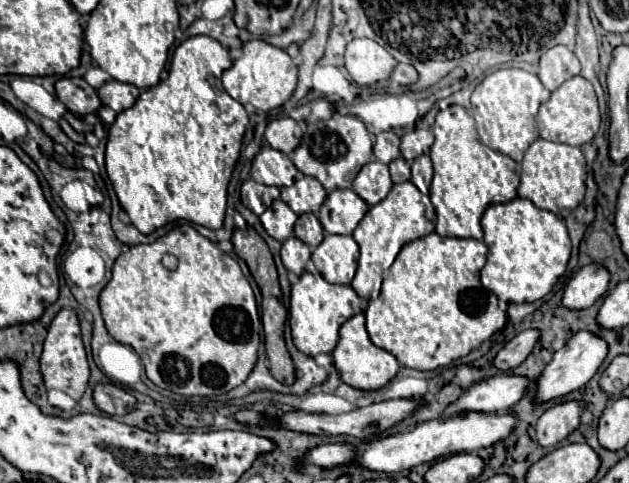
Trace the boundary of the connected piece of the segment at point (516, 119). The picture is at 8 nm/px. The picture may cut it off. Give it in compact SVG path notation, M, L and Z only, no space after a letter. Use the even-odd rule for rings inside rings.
M499 69L487 75L471 95L471 105L482 117L482 123L477 123L478 134L479 131L487 131L486 136L491 139L489 147L519 163L527 147L539 137L535 115L541 101L545 101L549 95L551 93L543 87L539 77L523 69Z

